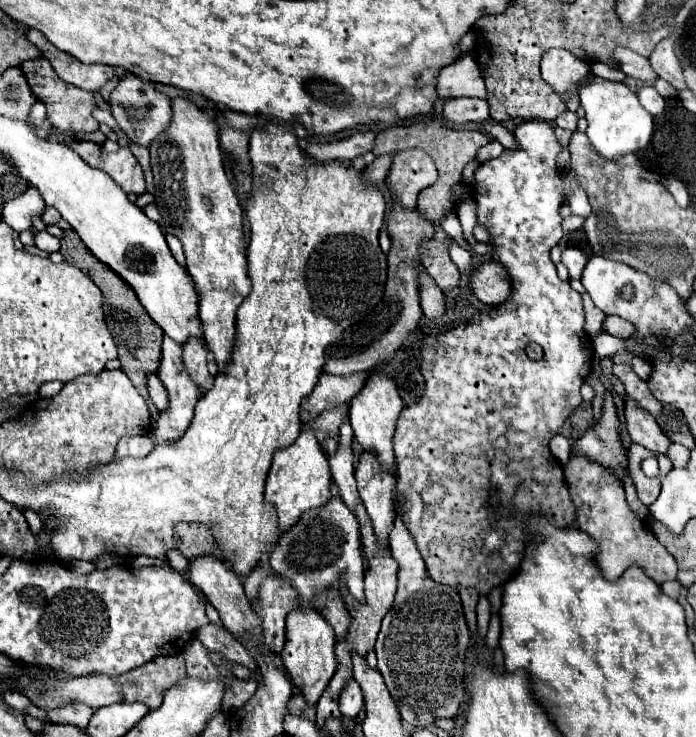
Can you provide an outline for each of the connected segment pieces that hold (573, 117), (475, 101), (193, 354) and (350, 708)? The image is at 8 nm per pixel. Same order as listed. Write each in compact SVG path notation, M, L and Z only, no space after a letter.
M564 111L556 123L562 127L562 129L570 129L570 131L576 131L576 121L578 121L578 115L572 113L572 111Z
M458 97L458 99L448 99L444 103L444 113L442 117L448 123L480 123L486 121L488 115L488 101L486 99L478 99L478 97Z
M196 337L188 339L188 343L184 345L184 365L186 365L188 375L196 383L196 387L200 391L204 391L208 381L210 381L210 373L208 373L208 367L206 367L204 345Z
M350 679L350 681L344 685L344 689L340 691L338 705L340 705L340 713L346 715L346 717L356 717L358 711L364 707L362 691L360 691L360 687L356 685L354 679Z

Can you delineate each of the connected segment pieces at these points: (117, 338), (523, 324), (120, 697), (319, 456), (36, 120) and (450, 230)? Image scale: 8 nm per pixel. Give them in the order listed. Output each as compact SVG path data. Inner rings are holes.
M66 229L64 237L62 237L62 247L60 253L64 257L66 263L76 265L80 271L84 271L100 289L102 289L102 309L104 309L104 319L106 325L114 337L114 343L118 347L118 359L122 363L122 371L130 377L130 381L136 385L136 389L140 391L140 395L146 397L150 413L152 413L152 425L158 419L158 409L152 405L148 391L146 391L146 373L156 373L158 365L160 365L160 355L162 355L162 337L164 331L150 319L150 315L146 313L146 309L140 305L136 293L124 283L122 277L118 277L112 269L108 269L108 265L104 265L102 261L98 261L82 243L82 239L72 231Z
M524 121L513 132L514 137L518 143L517 149L504 149L504 153L496 159L484 161L476 173L474 173L474 199L476 199L476 215L478 215L478 223L482 223L488 229L488 243L494 247L492 255L498 263L502 263L510 275L512 281L512 293L508 297L508 301L504 301L502 305L492 307L490 311L480 311L474 315L472 323L458 323L452 329L448 329L446 333L438 333L438 335L430 335L424 337L420 341L420 345L414 349L416 357L420 359L420 373L424 375L424 395L412 403L410 407L404 407L402 411L402 421L396 421L396 433L394 433L394 453L396 453L396 471L398 471L398 483L396 483L396 491L398 491L398 501L394 501L394 509L398 505L400 509L400 519L404 519L410 535L414 537L418 551L422 553L422 559L426 563L426 571L428 575L436 581L436 583L444 583L450 585L454 589L466 587L466 589L476 589L478 595L488 595L494 587L502 585L504 581L510 579L510 575L518 569L520 559L524 557L524 545L528 543L528 533L524 533L524 517L526 515L552 515L552 521L558 527L570 527L574 525L576 519L576 509L572 505L570 493L568 493L568 485L564 481L564 473L562 473L562 465L558 463L556 457L552 457L548 443L550 439L558 433L558 429L564 425L564 421L570 417L570 413L582 403L582 395L580 395L580 385L586 381L590 369L592 369L592 357L594 357L594 347L592 347L592 339L586 337L584 331L584 311L582 311L582 299L580 295L558 277L556 267L550 259L550 249L562 239L562 215L560 215L560 205L564 203L564 199L560 197L560 181L562 181L562 169L556 165L556 157L558 157L562 148L555 135L554 128L546 121ZM528 343L538 343L544 349L544 357L542 361L530 361L524 353ZM492 493L498 493L498 507L492 507L488 503L488 497Z
M166 655L156 657L154 661L148 661L148 665L142 665L140 669L132 669L120 677L106 677L106 675L84 675L84 677L72 677L63 673L34 672L34 682L27 689L18 689L24 693L36 707L40 709L54 709L56 705L66 703L84 703L92 709L100 709L106 705L118 702L131 703L132 701L148 705L152 711L162 705L164 693L176 685L176 681L184 681L186 665L184 655Z
M304 429L290 447L276 451L268 479L266 479L264 499L274 505L278 513L280 529L288 531L304 511L326 505L330 499L330 483L332 483L332 477L328 469L328 457L320 449L312 431Z
M37 101L30 110L30 123L38 128L46 117L46 107L41 101Z
M446 213L446 219L444 219L440 225L442 225L444 233L448 233L448 237L452 237L454 241L458 241L462 247L472 253L466 239L464 239L464 233L462 233L460 221L458 221L458 217L456 217L454 213Z

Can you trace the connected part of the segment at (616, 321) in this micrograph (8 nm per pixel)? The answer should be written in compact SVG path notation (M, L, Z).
M606 317L604 319L604 331L614 335L614 337L626 339L626 337L630 337L634 333L634 327L628 321L620 319L620 317Z

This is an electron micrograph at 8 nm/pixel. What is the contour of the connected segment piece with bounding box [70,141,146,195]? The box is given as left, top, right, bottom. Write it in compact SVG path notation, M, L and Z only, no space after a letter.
M76 141L70 145L90 167L96 167L104 173L108 173L116 185L124 193L144 193L144 175L142 167L138 165L136 157L130 153L130 149L120 147L114 153L104 151L100 145L92 141Z

